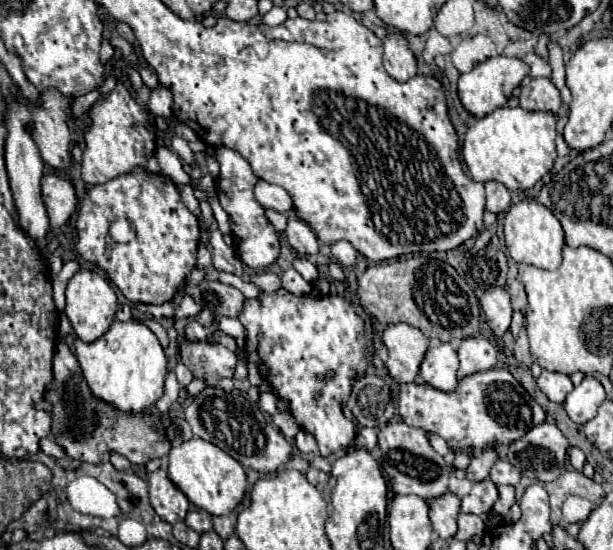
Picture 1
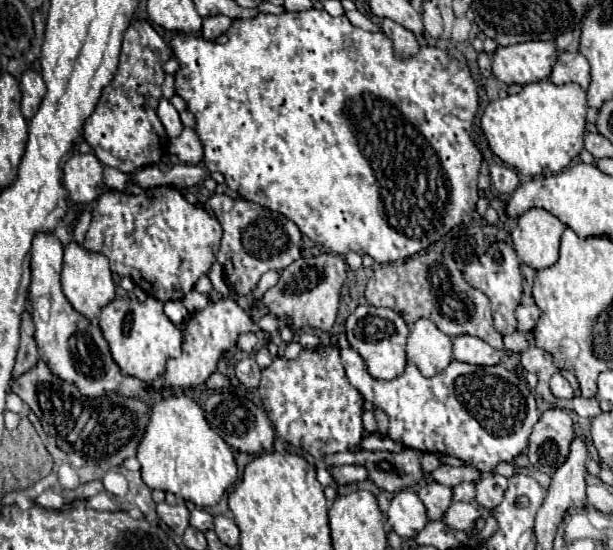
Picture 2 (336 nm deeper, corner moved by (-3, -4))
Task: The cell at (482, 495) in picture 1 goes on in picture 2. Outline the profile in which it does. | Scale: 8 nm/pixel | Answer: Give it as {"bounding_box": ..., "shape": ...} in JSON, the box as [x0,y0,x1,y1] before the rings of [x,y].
{"bounding_box":[445,501,481,533],"shape":[[[453,501],[451,507],[445,513],[445,523],[457,531],[467,531],[471,533],[475,527],[475,521],[481,517],[481,511],[475,503],[459,503]]]}

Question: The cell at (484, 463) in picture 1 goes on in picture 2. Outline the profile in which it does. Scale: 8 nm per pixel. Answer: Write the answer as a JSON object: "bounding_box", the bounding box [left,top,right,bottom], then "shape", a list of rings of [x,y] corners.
{"bounding_box":[453,483,475,501],"shape":[[[459,483],[453,487],[453,501],[473,501],[473,499],[475,499],[473,483]]]}

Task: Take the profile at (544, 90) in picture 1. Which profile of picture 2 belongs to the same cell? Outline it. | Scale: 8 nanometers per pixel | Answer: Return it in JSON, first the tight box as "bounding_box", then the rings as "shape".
{"bounding_box":[551,53,589,91],"shape":[[[561,53],[551,77],[551,83],[555,85],[565,85],[565,83],[577,83],[585,91],[589,87],[589,63],[581,53]]]}

